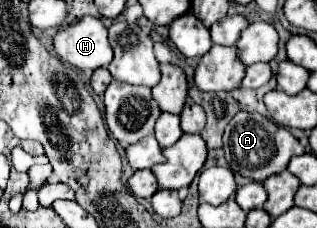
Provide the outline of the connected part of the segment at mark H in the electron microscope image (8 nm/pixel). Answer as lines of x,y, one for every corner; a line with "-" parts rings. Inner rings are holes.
83,17
73,25
61,27
53,35
53,47
63,63
81,71
107,67
113,59
107,29
95,17

